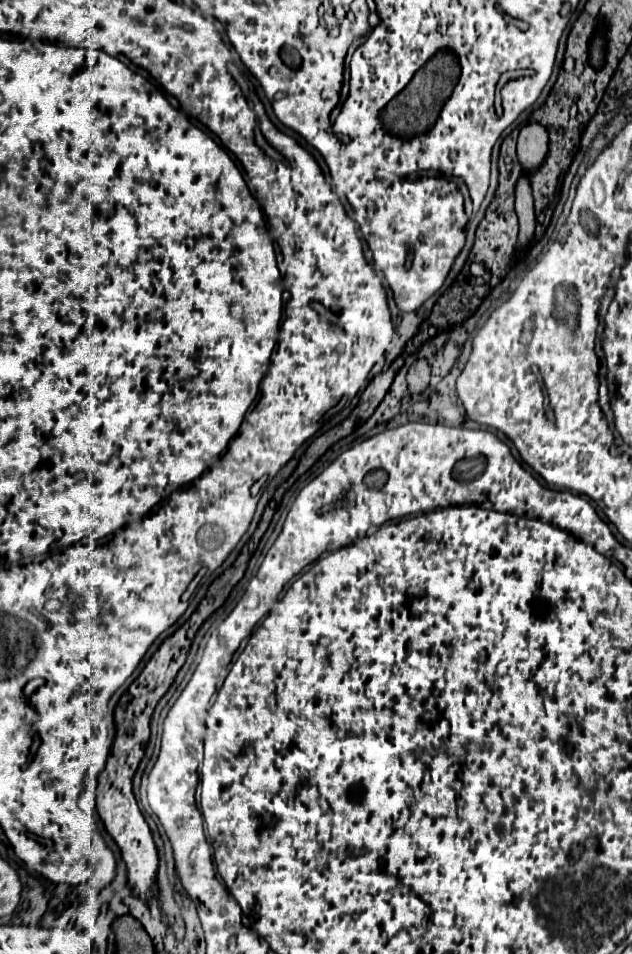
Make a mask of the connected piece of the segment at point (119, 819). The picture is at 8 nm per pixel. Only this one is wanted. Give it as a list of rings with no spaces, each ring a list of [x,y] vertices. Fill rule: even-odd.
[[[244,548],[234,564],[212,582],[208,588],[207,595],[203,598],[204,600],[201,601],[190,619],[172,637],[169,636],[160,645],[160,649],[146,663],[146,667],[138,675],[138,679],[120,697],[120,701],[116,705],[116,711],[114,711],[116,737],[114,737],[112,753],[108,755],[106,767],[100,773],[100,777],[98,777],[96,807],[98,807],[100,819],[106,825],[106,831],[114,837],[114,841],[118,843],[118,847],[122,851],[122,859],[124,859],[124,863],[128,867],[130,885],[134,887],[134,891],[138,893],[138,897],[144,899],[144,901],[154,901],[156,903],[156,899],[154,899],[154,893],[156,893],[154,883],[156,883],[156,869],[158,869],[158,851],[156,851],[156,845],[152,841],[150,827],[144,821],[144,817],[142,817],[142,813],[140,813],[140,809],[136,805],[136,799],[134,799],[134,793],[132,793],[132,777],[134,777],[134,773],[138,769],[138,763],[144,757],[144,749],[146,749],[148,739],[150,739],[150,717],[154,713],[156,703],[164,697],[164,693],[168,691],[178,671],[184,665],[197,631],[224,604],[230,592],[235,587],[234,585],[237,585],[243,578],[250,557],[248,548]]]

